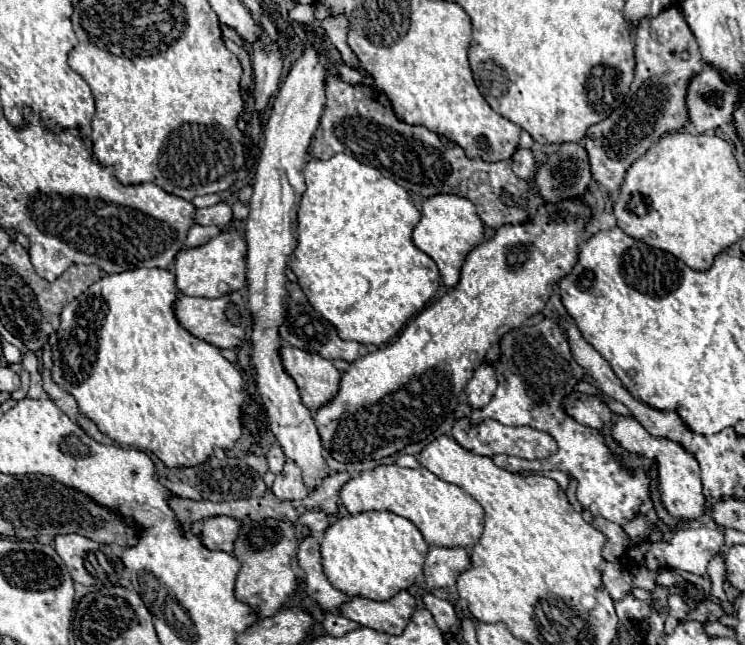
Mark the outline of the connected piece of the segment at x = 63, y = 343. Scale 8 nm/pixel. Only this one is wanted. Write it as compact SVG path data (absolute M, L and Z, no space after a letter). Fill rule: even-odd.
M135 269L135 271L125 271L119 275L105 275L103 279L99 279L97 283L93 283L81 297L73 299L71 303L67 303L61 311L61 327L57 331L57 345L53 345L51 353L53 353L53 367L51 367L51 379L53 383L57 383L61 389L65 389L69 395L75 397L79 411L91 419L97 429L101 433L105 433L107 437L111 437L113 441L117 441L123 447L135 447L141 449L145 453L153 453L157 455L165 467L173 469L173 467L193 467L193 465L201 465L205 463L211 455L213 449L231 449L235 445L235 441L241 437L241 403L245 399L245 391L243 391L243 379L239 375L239 371L225 359L221 357L221 351L197 337L193 337L191 333L187 333L175 319L173 313L173 301L177 297L177 287L175 287L175 275L165 271L165 269Z

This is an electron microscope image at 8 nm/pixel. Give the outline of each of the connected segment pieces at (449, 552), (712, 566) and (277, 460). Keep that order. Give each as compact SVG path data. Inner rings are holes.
M429 547L423 575L429 587L451 587L457 575L469 567L469 555L463 547Z
M715 555L715 557L709 561L707 573L709 573L709 577L711 577L711 597L715 597L715 599L719 599L719 601L725 601L725 591L723 591L725 565L723 565L721 555Z
M275 445L275 447L269 449L267 461L269 461L269 469L271 469L275 475L281 473L281 469L283 469L283 465L285 465L285 455L283 455L283 451L281 451L279 445Z

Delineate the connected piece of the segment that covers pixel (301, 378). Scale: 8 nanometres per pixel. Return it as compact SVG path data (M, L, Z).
M283 345L279 353L285 371L299 387L299 395L305 407L317 409L333 399L339 389L341 373L333 367L331 361L291 345Z

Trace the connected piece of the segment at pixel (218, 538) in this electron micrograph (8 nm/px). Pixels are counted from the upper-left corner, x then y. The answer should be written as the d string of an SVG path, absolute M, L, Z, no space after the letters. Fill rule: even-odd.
M209 517L199 525L201 543L211 551L233 551L233 541L239 531L239 521L231 517Z

